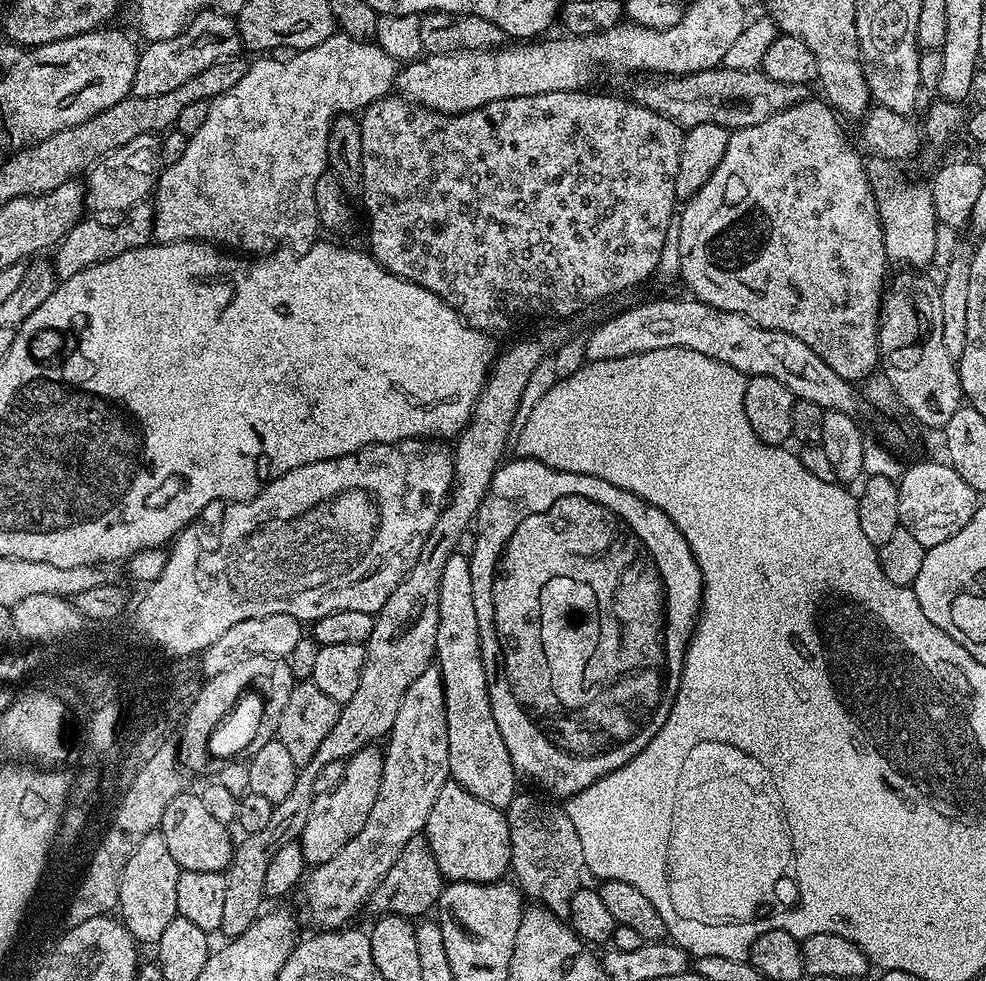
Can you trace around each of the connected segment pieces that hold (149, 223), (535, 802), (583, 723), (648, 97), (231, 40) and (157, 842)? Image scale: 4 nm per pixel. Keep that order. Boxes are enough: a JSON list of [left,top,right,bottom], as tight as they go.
[[54,200,156,280],[506,794,585,917],[470,458,704,798],[631,66,810,130],[132,10,242,98],[118,830,181,945]]

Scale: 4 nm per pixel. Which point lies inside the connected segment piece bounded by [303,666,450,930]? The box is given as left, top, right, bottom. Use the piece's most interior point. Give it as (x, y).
(416, 762)

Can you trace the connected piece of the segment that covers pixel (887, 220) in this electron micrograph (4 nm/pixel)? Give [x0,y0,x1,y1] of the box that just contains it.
[867,158,938,270]

